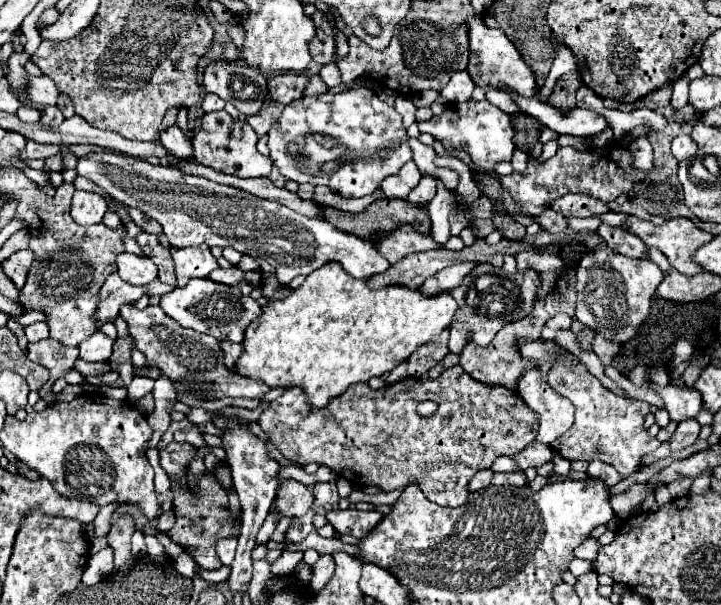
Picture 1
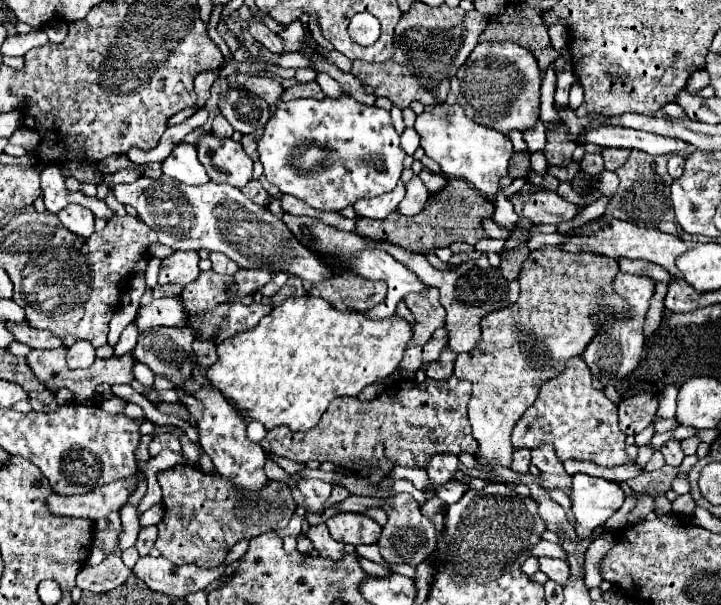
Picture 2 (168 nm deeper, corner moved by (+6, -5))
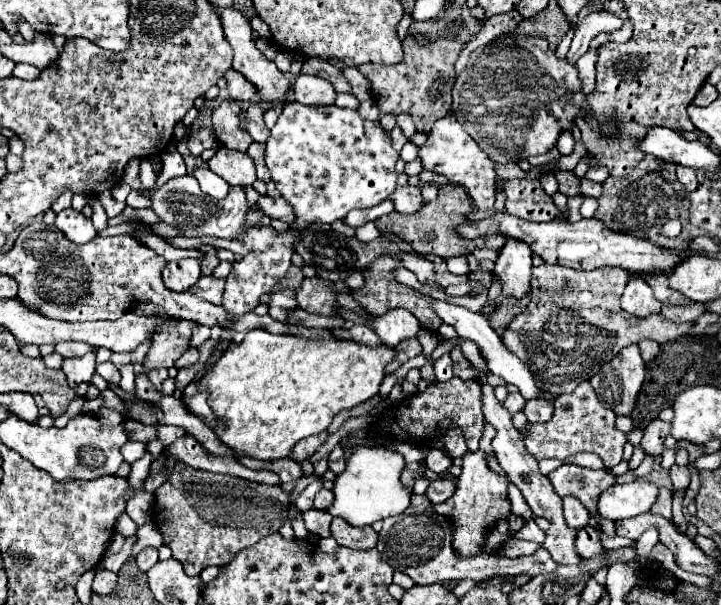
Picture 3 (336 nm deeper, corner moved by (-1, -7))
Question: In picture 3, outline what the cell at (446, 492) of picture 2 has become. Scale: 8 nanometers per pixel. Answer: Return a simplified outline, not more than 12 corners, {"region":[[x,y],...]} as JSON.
{"region":[[441,479],[429,481],[427,497],[443,503],[455,493],[455,483]]}

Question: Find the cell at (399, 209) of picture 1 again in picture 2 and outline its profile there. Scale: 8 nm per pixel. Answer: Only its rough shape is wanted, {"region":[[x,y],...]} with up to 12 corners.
{"region":[[450,179],[422,213],[358,217],[356,233],[416,253],[476,245],[494,213]]}

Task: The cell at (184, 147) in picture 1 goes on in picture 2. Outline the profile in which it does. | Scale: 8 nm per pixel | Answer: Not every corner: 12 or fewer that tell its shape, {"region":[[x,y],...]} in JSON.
{"region":[[180,143],[162,171],[186,185],[210,181],[196,149]]}

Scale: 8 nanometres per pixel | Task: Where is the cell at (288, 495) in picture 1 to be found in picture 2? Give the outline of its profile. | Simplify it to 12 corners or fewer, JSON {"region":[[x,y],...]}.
{"region":[[160,471],[156,547],[214,569],[238,541],[284,529],[290,487],[240,493],[220,475]]}

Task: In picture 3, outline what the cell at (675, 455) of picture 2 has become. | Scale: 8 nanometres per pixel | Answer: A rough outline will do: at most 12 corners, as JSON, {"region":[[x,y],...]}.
{"region":[[677,463],[669,469],[675,491],[687,489],[689,471]]}

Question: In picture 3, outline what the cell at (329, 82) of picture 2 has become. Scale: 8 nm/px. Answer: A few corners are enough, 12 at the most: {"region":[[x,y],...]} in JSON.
{"region":[[337,93],[337,107],[357,109],[359,101],[353,93]]}

